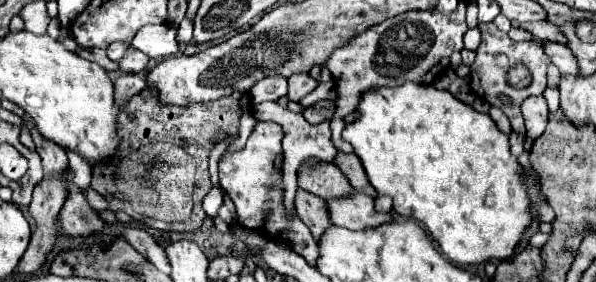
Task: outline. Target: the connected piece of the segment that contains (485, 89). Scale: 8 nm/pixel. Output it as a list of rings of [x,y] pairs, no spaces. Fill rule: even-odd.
[[[482,24],[480,26],[482,30],[482,44],[478,46],[476,50],[476,60],[470,68],[470,86],[474,90],[474,94],[482,100],[486,100],[490,106],[496,106],[500,108],[508,118],[510,118],[510,124],[512,124],[512,130],[516,134],[520,134],[524,138],[526,134],[526,128],[524,128],[524,120],[522,120],[522,112],[520,112],[520,104],[532,96],[532,94],[542,94],[546,90],[546,70],[548,70],[548,56],[542,52],[542,46],[538,40],[530,40],[530,42],[514,42],[508,34],[500,32],[494,24]],[[514,64],[522,64],[530,70],[530,76],[532,76],[532,84],[528,88],[512,88],[510,82],[506,80],[506,72],[514,66]],[[498,94],[506,94],[512,98],[512,106],[504,106],[500,100],[498,100]]]

